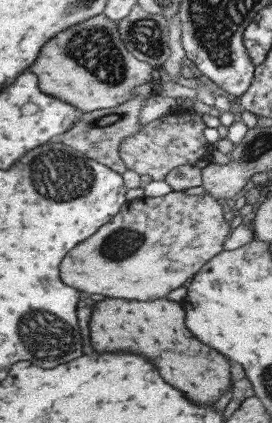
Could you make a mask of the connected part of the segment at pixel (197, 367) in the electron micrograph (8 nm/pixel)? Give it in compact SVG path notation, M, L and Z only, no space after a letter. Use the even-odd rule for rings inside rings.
M103 299L95 303L91 313L91 345L99 353L135 351L145 355L161 373L161 377L175 389L183 391L191 401L213 405L225 389L231 389L229 363L209 345L195 339L185 327L185 311L179 303L169 299L157 301L123 301ZM137 337L137 339L133 339Z

